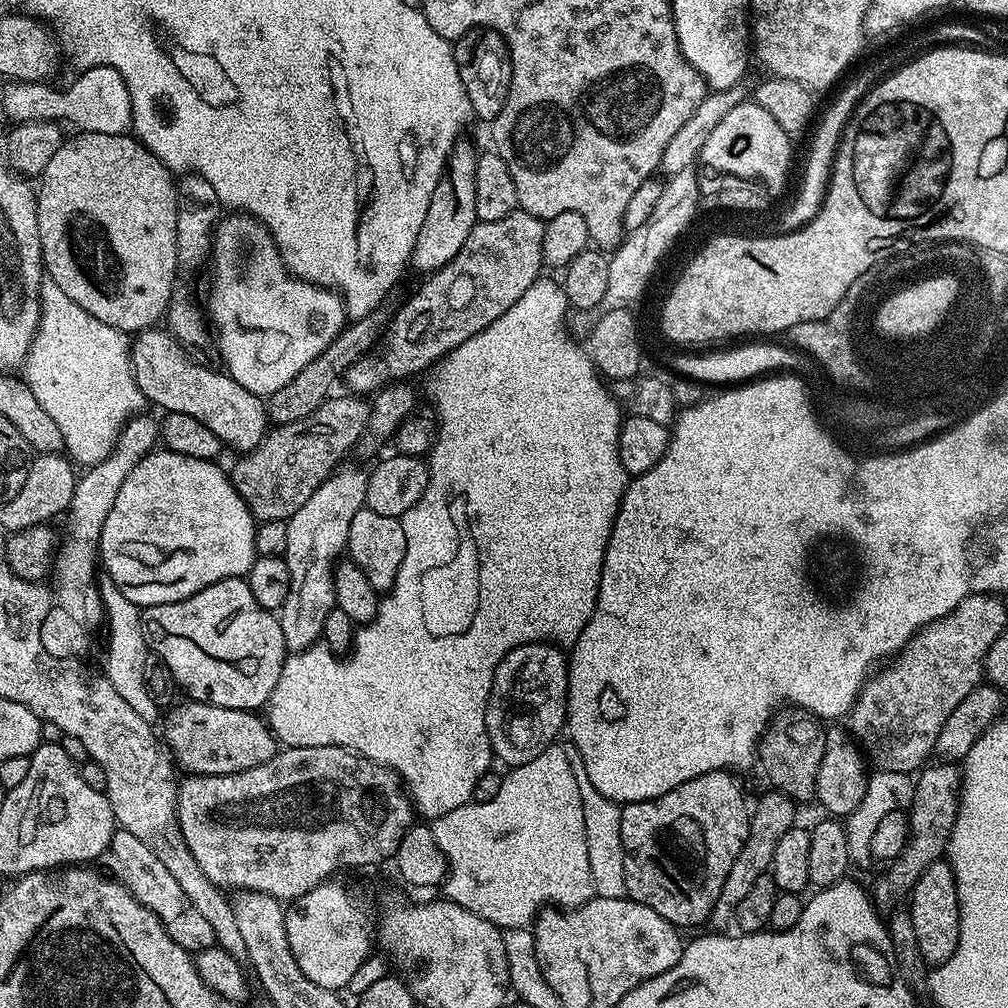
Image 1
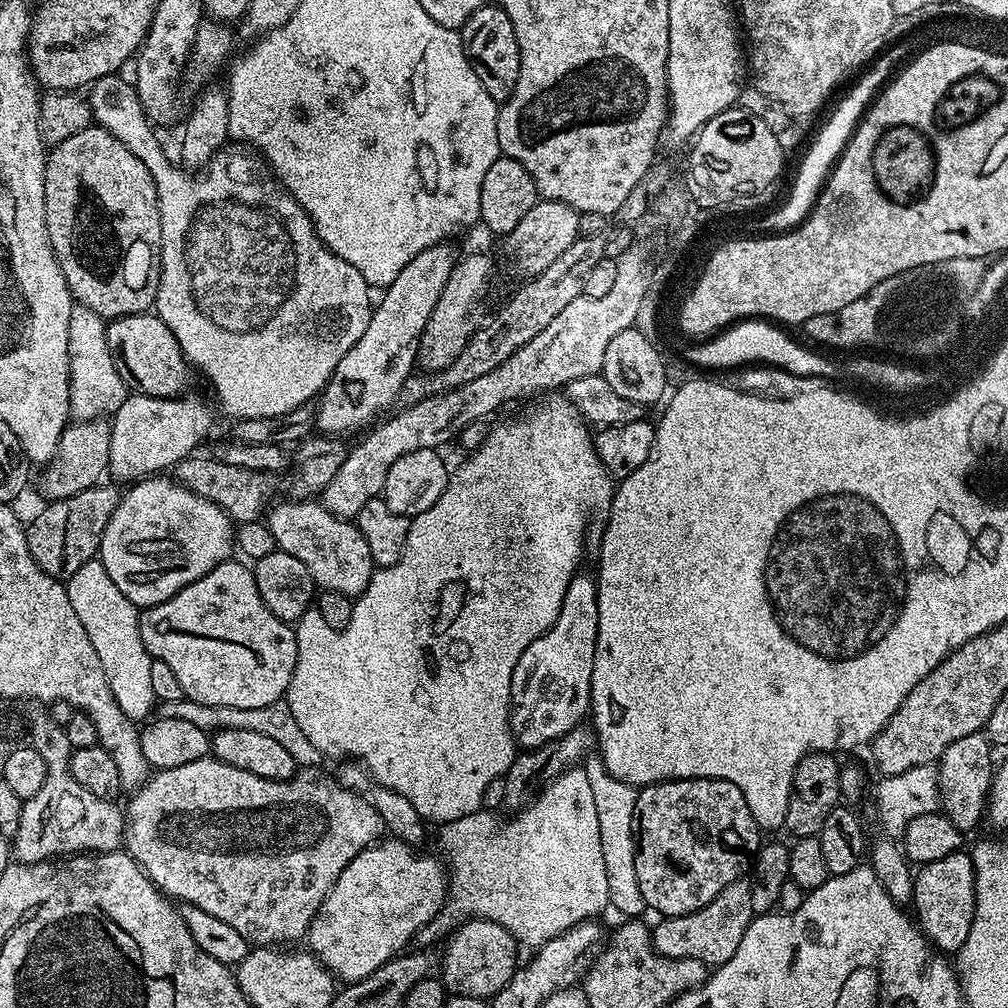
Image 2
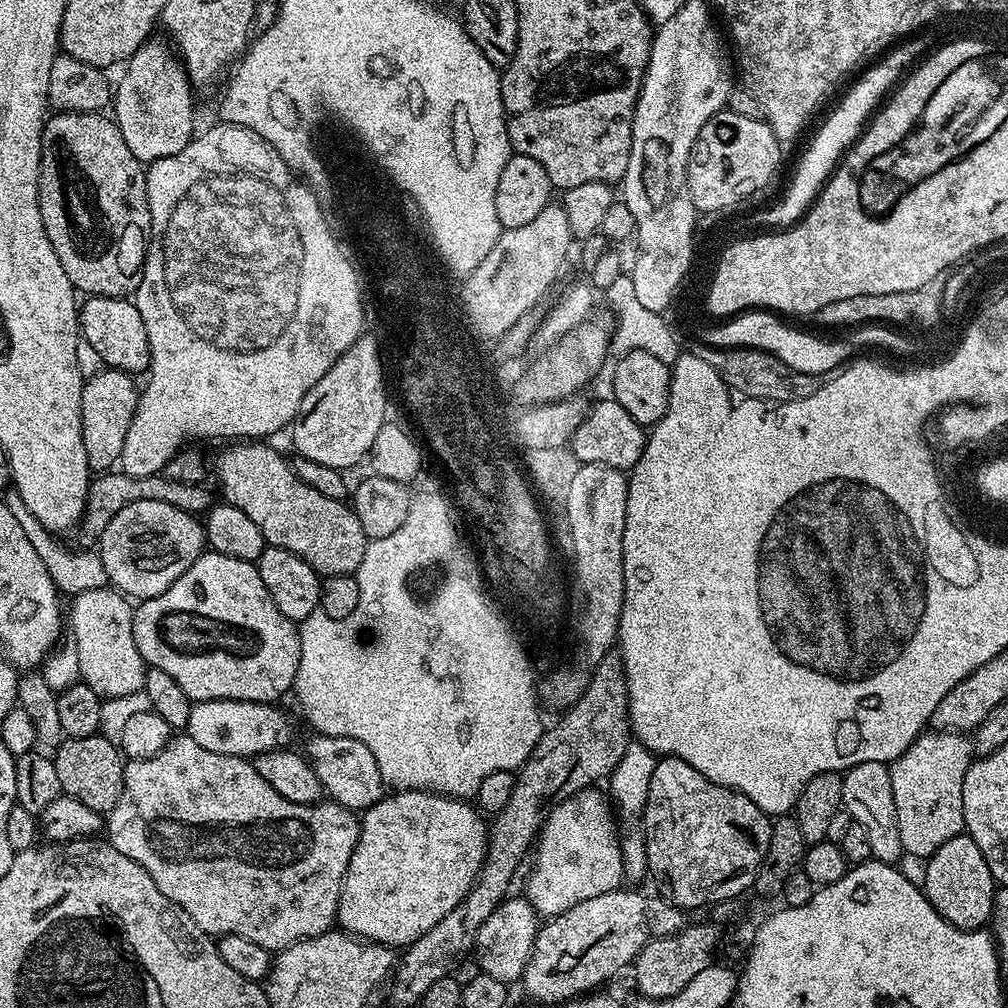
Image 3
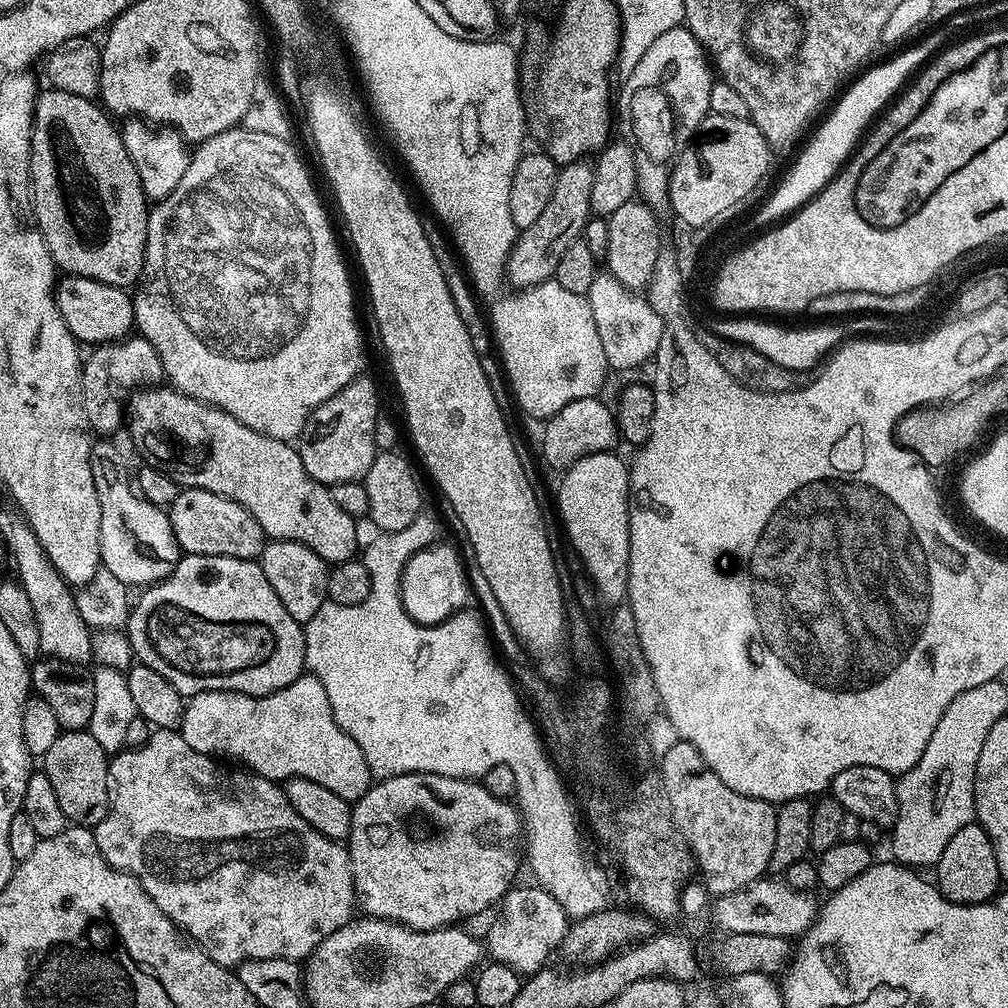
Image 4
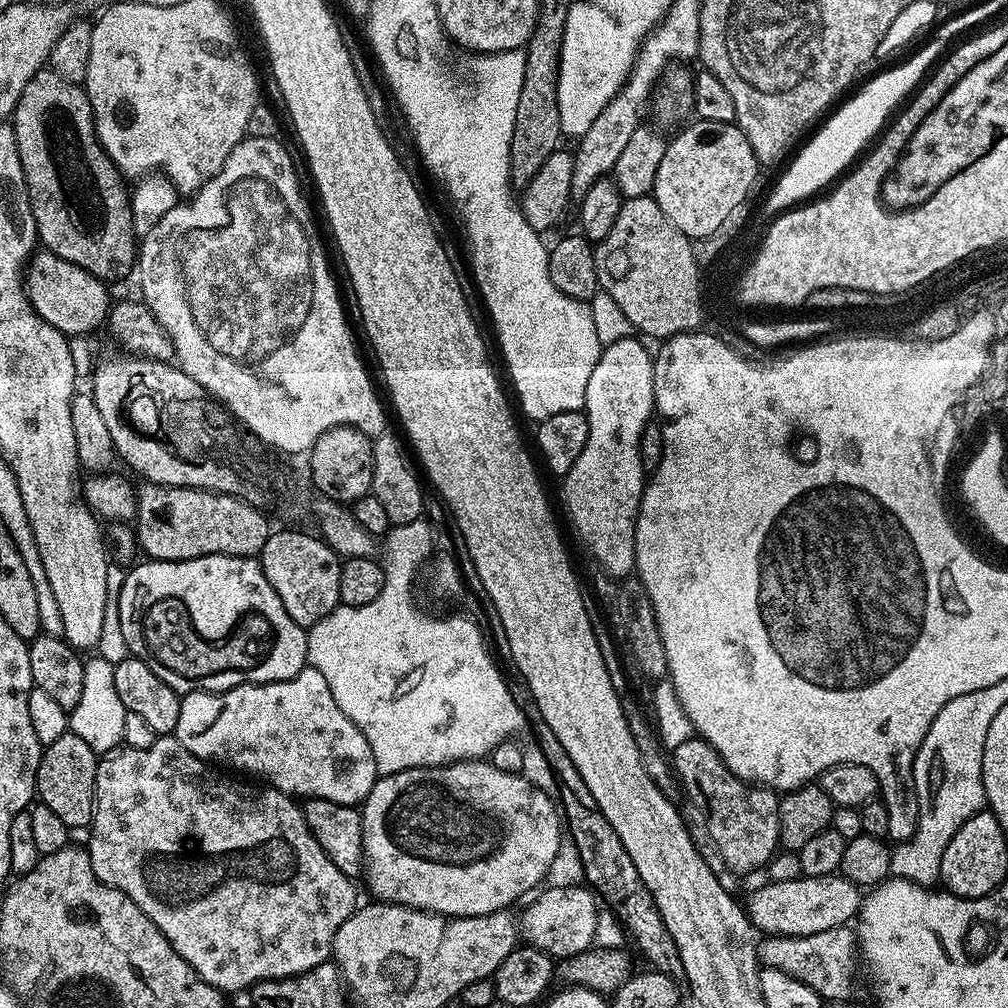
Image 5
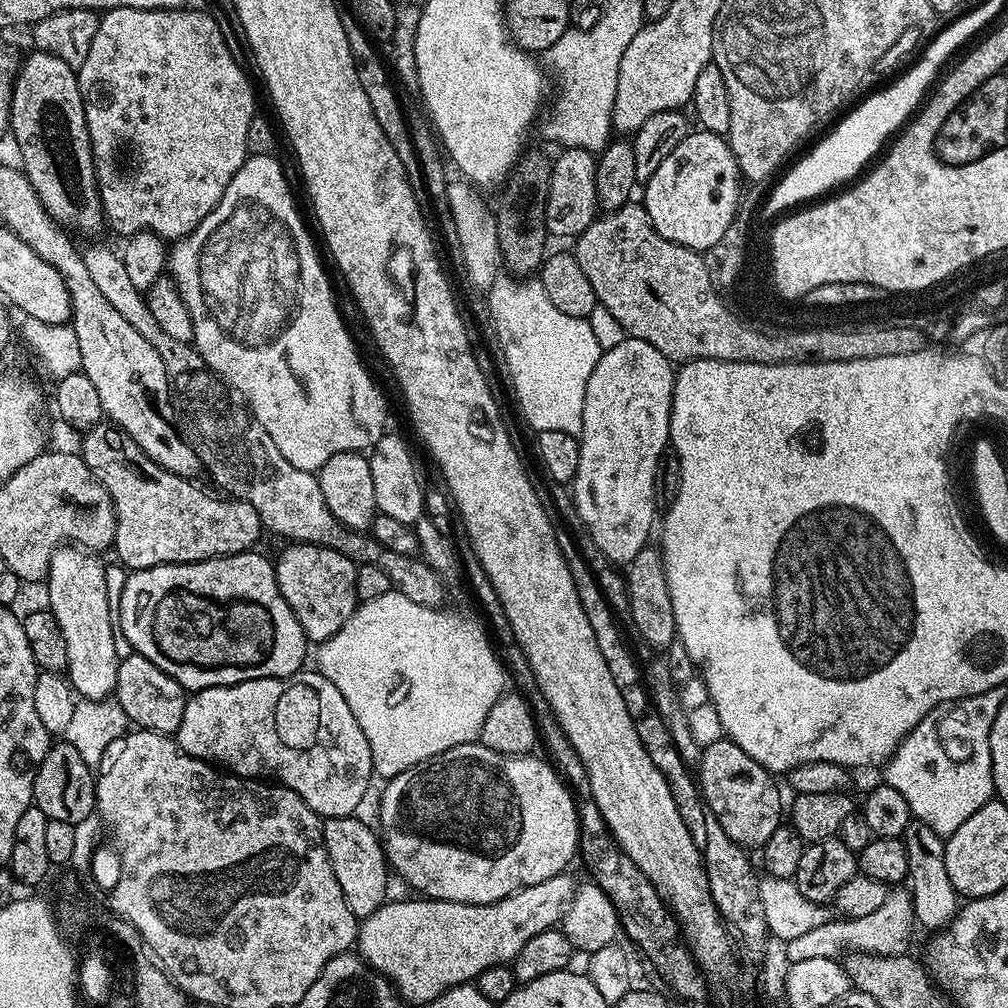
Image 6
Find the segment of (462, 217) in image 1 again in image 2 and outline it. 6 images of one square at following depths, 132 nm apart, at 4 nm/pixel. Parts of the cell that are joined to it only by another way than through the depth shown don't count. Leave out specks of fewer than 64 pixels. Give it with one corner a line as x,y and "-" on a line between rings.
434,242
428,248
414,254
414,258
410,258
410,262
406,262
402,270
398,270
398,278
394,278
394,282
390,282
383,289
384,297
381,300
379,297
378,303
373,307
370,326
366,326
366,334
362,334
362,338
358,338
358,342
354,342
354,346
346,350
346,354
342,354
338,363
331,365
330,375
322,388
324,401
314,408
314,424
323,435
340,438
345,435
343,432
356,432
364,427
367,429
383,408
391,409
395,405
396,395
417,365
416,345
422,330
434,306
438,306
438,298
442,298
442,290
450,274
456,269
457,263
458,255
456,256
456,248
452,242

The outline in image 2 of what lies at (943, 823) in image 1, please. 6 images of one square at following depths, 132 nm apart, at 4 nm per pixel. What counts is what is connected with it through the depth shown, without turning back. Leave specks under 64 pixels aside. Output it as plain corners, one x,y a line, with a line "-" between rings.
983,731
974,734
966,734
966,738
958,738
958,742
950,742
946,750
938,761
938,771
936,777
940,783
940,808
948,817
950,822
963,834
968,834
971,828
976,828
986,816
986,805
988,802
988,792
992,788
992,774
994,771
994,760
992,764
992,752
994,745

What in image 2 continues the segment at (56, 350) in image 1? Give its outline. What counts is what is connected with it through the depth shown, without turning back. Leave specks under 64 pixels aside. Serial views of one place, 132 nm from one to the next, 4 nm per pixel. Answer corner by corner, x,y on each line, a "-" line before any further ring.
73,307
70,314
70,412
76,420
111,417
130,395
129,385
122,382
122,374
114,366
108,345
108,325
94,310

